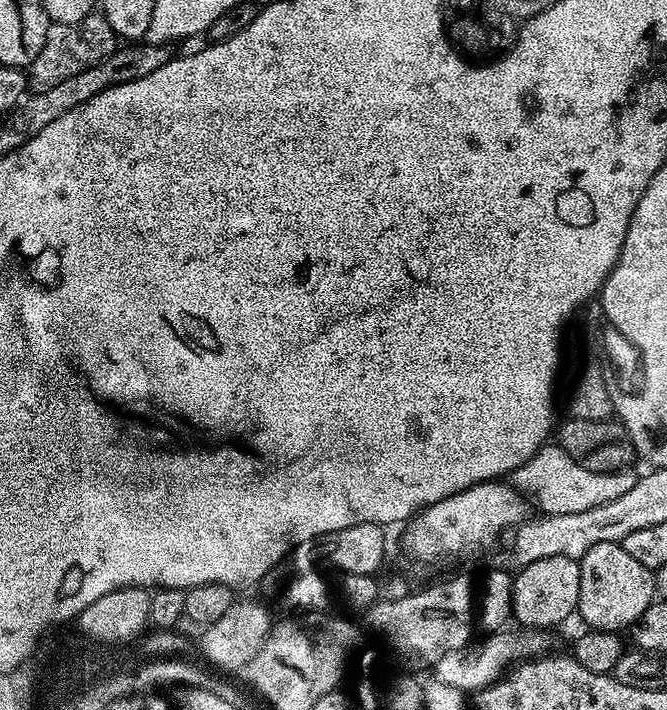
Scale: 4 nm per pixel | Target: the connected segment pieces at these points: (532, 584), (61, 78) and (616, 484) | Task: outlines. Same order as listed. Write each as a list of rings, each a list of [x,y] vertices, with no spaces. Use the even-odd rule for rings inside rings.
[[[565,556],[542,558],[523,565],[512,581],[512,615],[528,630],[549,630],[568,620],[580,606],[580,562]]]
[[[103,14],[87,16],[82,18],[82,22],[49,23],[46,42],[42,42],[42,50],[30,66],[31,83],[40,90],[58,86],[58,82],[66,82],[66,78],[74,78],[74,74],[82,74],[82,70],[98,66],[98,62],[102,62],[109,54],[115,52],[117,47],[116,32]]]
[[[545,446],[536,452],[514,474],[514,484],[521,493],[527,494],[540,507],[541,513],[574,514],[599,504],[610,502],[632,489],[634,476],[631,471],[619,472],[591,472],[582,467],[578,461],[572,459],[559,446]],[[529,492],[529,493],[528,493]],[[532,496],[533,497],[532,497]]]

